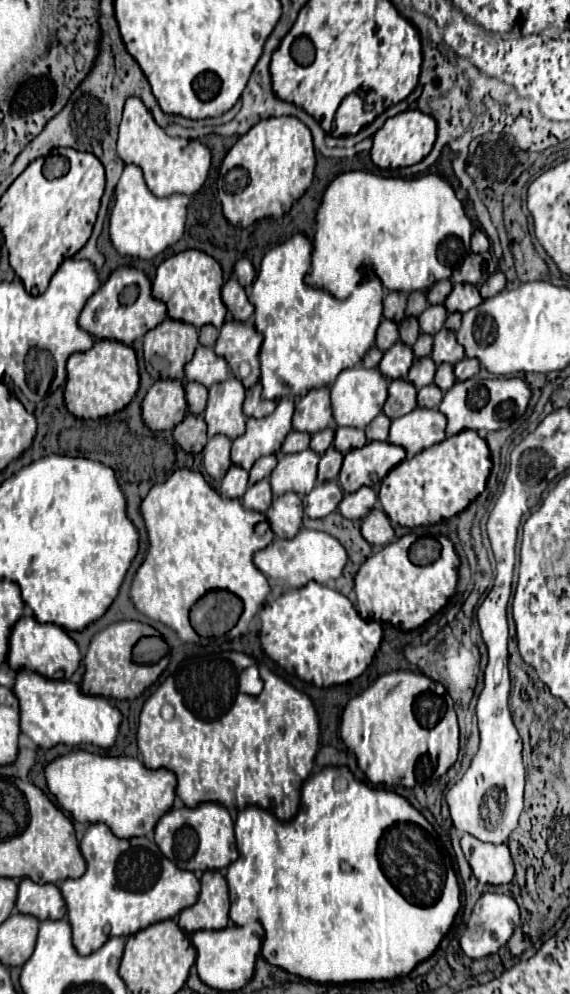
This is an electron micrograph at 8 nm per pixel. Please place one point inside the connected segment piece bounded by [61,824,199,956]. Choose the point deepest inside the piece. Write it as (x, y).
(129, 885)

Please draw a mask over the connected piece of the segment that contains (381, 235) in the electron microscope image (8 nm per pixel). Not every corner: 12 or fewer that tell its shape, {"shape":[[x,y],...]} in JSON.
{"shape":[[437,174],[335,176],[305,284],[429,290],[473,224]]}

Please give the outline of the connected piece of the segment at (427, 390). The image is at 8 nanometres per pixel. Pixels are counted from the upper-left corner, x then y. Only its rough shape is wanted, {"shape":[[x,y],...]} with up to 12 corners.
{"shape":[[435,384],[417,392],[419,408],[437,408],[443,392]]}

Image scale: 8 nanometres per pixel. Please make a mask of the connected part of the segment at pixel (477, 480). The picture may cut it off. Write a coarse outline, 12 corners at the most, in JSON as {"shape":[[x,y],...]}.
{"shape":[[465,430],[393,468],[379,500],[417,528],[485,490],[491,454]]}

